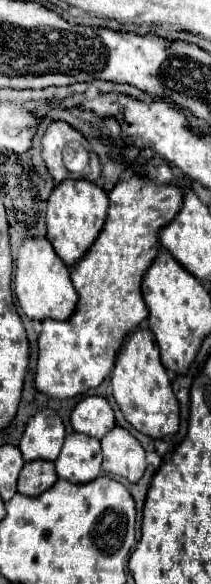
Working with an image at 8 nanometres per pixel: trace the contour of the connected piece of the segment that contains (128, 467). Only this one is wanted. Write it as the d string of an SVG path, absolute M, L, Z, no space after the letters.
M118 424L102 438L102 454L102 468L110 476L122 476L130 482L138 482L146 470L146 452L142 444Z

